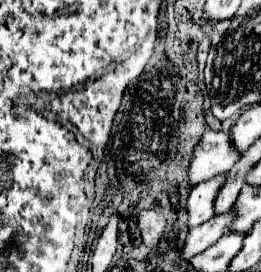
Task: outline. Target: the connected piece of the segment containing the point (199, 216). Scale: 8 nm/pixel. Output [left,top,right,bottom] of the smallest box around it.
[187,175,225,229]

